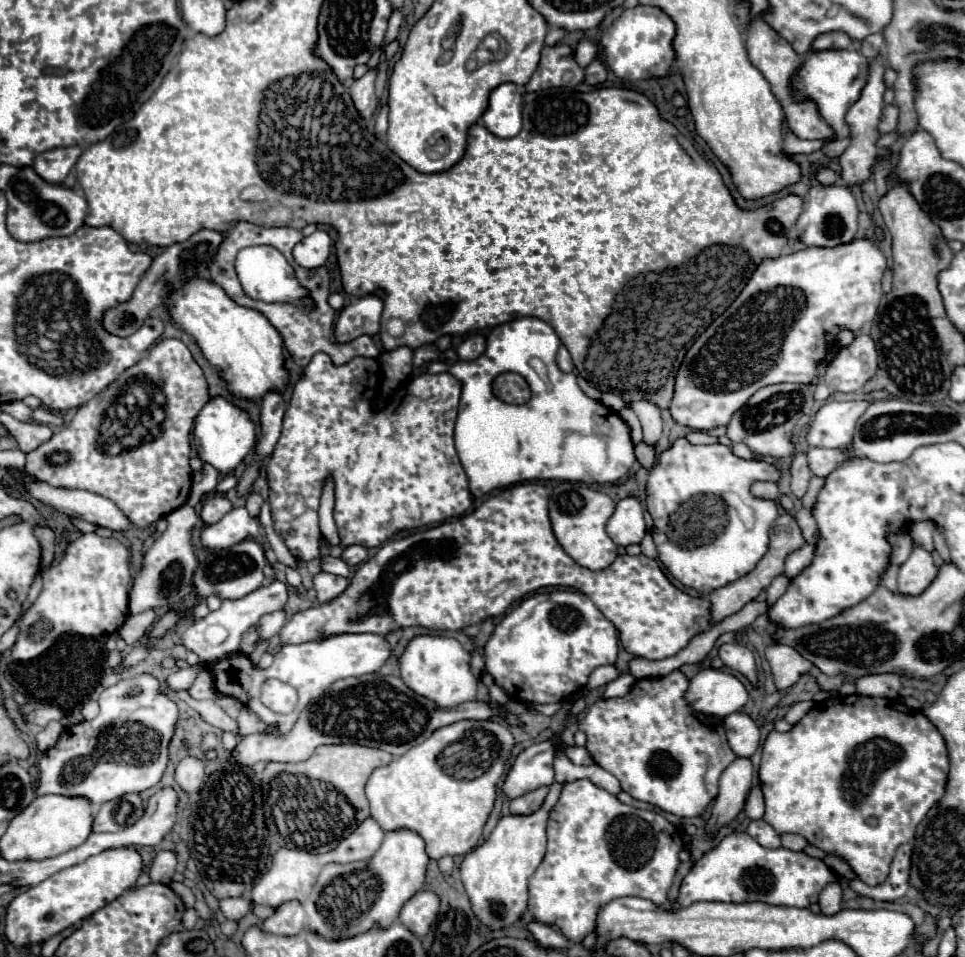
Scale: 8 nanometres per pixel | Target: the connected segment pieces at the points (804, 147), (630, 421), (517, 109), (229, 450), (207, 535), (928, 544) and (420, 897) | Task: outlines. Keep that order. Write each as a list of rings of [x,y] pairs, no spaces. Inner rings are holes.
[[[787,127],[783,129],[783,133],[785,133],[785,153],[797,155],[797,153],[815,153],[815,151],[819,151],[819,141],[801,141]]]
[[[623,407],[621,411],[617,411],[617,415],[629,425],[629,429],[631,429],[631,441],[633,441],[633,445],[639,445],[639,419],[637,419],[637,415],[635,415],[635,411],[631,409],[631,407]]]
[[[503,83],[495,87],[481,121],[497,137],[515,137],[521,131],[521,93],[517,85]]]
[[[223,395],[211,397],[203,411],[195,417],[195,429],[193,429],[193,445],[199,451],[199,457],[207,463],[211,463],[217,471],[229,473],[233,471],[255,447],[257,443],[257,425],[253,423],[251,415],[237,405],[229,403]]]
[[[245,507],[233,509],[215,525],[207,525],[201,533],[201,543],[211,549],[225,549],[225,547],[241,543],[245,539],[257,539],[265,551],[267,561],[271,565],[277,563],[277,557],[275,557],[269,541],[261,535],[259,521],[255,517],[251,517]]]
[[[913,521],[909,525],[909,533],[911,533],[913,541],[919,543],[921,547],[929,549],[929,551],[933,551],[933,539],[931,539],[933,529],[935,529],[933,521]]]
[[[431,891],[415,893],[401,909],[399,921],[417,937],[423,937],[439,911],[439,897]]]

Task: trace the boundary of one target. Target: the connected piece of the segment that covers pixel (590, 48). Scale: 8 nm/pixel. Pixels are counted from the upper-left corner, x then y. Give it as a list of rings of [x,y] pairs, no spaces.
[[[581,39],[579,41],[579,45],[577,45],[577,49],[575,49],[575,57],[577,57],[577,63],[581,65],[581,67],[587,67],[595,57],[597,57],[597,45],[593,43],[593,41],[589,41],[589,39]]]

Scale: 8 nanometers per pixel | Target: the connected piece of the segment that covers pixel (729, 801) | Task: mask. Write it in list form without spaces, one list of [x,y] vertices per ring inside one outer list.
[[[737,757],[719,777],[719,795],[713,805],[713,815],[707,831],[713,835],[721,825],[733,821],[743,809],[745,797],[753,783],[753,765],[747,757]]]

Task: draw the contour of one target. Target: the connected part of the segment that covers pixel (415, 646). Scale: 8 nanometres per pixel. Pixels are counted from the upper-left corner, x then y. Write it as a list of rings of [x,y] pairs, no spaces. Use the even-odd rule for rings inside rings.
[[[417,635],[413,637],[405,653],[399,659],[401,679],[417,695],[427,697],[437,707],[457,707],[467,701],[477,699],[477,677],[469,669],[471,653],[461,647],[457,639],[439,635]]]

